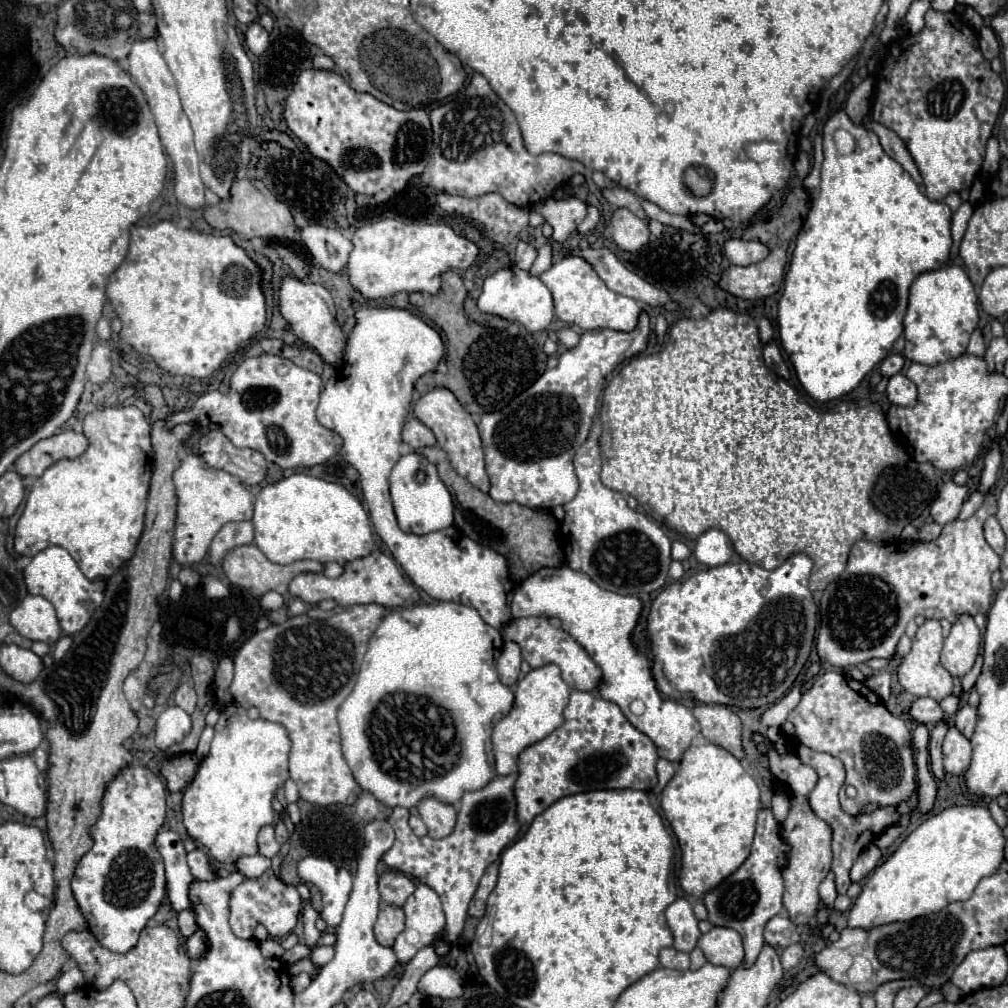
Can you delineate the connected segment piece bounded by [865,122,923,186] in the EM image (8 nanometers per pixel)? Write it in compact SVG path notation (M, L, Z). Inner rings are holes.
M867 122L865 126L879 136L883 150L885 150L893 160L897 160L897 162L909 172L909 176L917 182L917 186L923 186L921 174L919 174L919 170L917 170L917 166L915 166L915 160L911 158L911 154L909 154L909 150L907 150L905 142L903 142L893 130L889 130L889 128L885 128L885 126L877 124L877 122Z

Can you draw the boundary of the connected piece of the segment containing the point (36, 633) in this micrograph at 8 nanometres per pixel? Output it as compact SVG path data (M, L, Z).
M25 596L23 602L9 616L11 626L29 640L55 644L61 638L55 608L43 596Z

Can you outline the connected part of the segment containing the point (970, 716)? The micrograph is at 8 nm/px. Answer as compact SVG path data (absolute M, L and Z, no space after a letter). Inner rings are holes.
M963 704L959 708L959 712L955 714L955 728L965 734L965 738L971 738L973 730L975 730L975 724L977 724L977 710L969 704Z

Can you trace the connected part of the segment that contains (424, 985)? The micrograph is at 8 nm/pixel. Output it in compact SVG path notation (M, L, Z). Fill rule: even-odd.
M435 966L419 980L418 991L427 998L461 998L463 980L451 966Z

